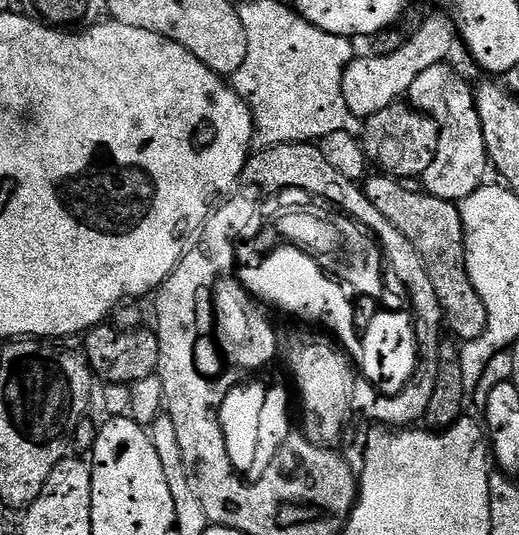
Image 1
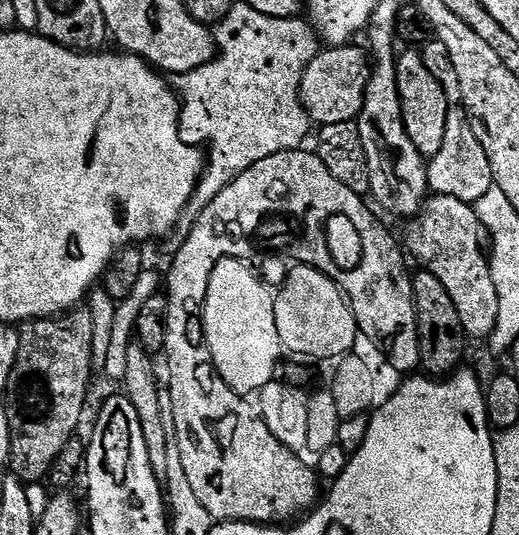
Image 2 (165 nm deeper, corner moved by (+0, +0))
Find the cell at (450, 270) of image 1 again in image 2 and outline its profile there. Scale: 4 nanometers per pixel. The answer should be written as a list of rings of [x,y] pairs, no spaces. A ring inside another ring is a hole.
[[[432,194],[425,200],[420,213],[411,217],[407,224],[403,240],[407,255],[413,261],[416,259],[423,271],[434,274],[434,278],[446,286],[469,341],[487,341],[494,326],[498,326],[498,290],[494,290],[486,233],[475,207],[458,198]]]

